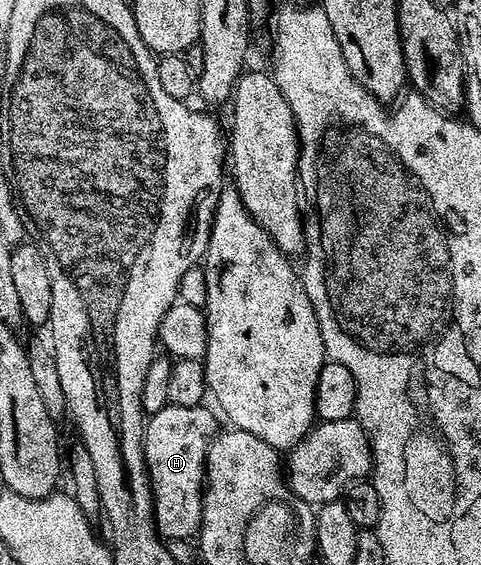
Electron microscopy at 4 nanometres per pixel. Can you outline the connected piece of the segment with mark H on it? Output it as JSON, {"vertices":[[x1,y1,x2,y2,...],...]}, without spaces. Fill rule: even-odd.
{"vertices":[[166,405,150,415,143,427,143,459,151,478,155,501,155,526,164,539,194,539,203,523,203,488,207,476,207,453,220,429,210,405]]}

